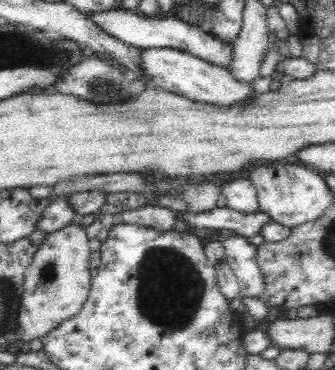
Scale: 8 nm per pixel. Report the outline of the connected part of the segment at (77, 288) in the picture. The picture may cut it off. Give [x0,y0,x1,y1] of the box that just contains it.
[17,220,92,341]

